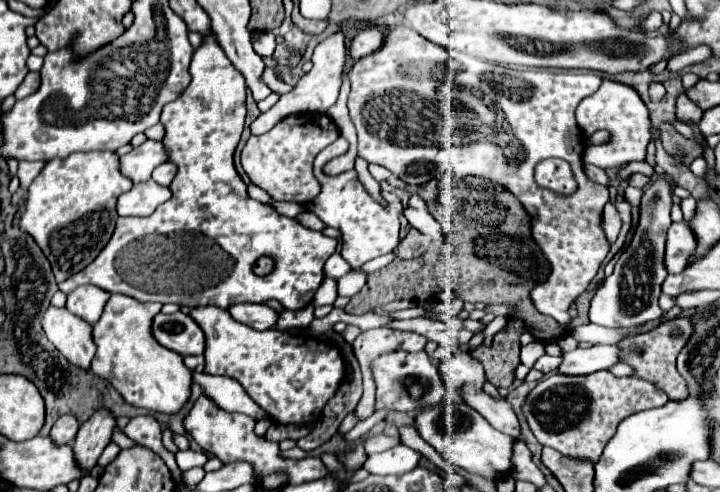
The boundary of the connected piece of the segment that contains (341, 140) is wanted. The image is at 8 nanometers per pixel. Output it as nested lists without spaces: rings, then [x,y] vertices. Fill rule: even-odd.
[[[340,134],[330,146],[326,146],[316,156],[316,160],[314,160],[314,176],[318,178],[322,190],[312,202],[306,204],[306,208],[310,212],[314,212],[318,218],[322,218],[322,222],[326,226],[338,228],[342,232],[342,256],[352,268],[358,268],[364,262],[368,262],[372,258],[378,258],[382,254],[388,254],[388,252],[392,252],[398,246],[398,242],[400,242],[398,240],[400,220],[368,194],[368,190],[362,186],[356,170],[348,170],[348,172],[342,172],[338,176],[326,176],[322,172],[322,166],[330,158],[340,156],[346,150],[348,150],[348,140]]]

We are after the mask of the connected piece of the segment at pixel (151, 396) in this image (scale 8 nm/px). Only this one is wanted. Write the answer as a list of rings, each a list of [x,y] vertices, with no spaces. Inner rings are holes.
[[[112,294],[102,318],[94,324],[94,342],[98,346],[92,370],[98,378],[110,382],[132,406],[152,412],[178,414],[192,394],[192,370],[184,366],[182,356],[160,346],[150,334],[152,316],[160,312],[158,302],[138,302],[130,296]]]

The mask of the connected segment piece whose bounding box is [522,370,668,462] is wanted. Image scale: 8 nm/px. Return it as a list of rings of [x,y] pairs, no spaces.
[[[600,370],[588,376],[548,376],[542,382],[538,382],[538,386],[534,390],[530,390],[530,394],[526,396],[524,404],[522,404],[522,412],[526,416],[526,422],[532,430],[532,434],[536,436],[536,440],[542,446],[550,446],[556,448],[562,454],[568,456],[582,456],[582,458],[590,458],[592,462],[596,462],[604,450],[604,446],[608,444],[608,440],[616,434],[618,424],[640,410],[648,410],[648,408],[656,408],[656,406],[664,406],[668,402],[668,396],[656,388],[654,384],[650,384],[648,380],[642,378],[616,378],[612,376],[608,370]]]

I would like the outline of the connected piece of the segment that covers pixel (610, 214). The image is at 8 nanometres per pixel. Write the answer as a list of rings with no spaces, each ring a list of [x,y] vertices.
[[[608,202],[604,206],[604,226],[602,226],[602,230],[604,230],[606,238],[608,238],[608,242],[614,244],[614,240],[618,238],[618,232],[620,232],[620,216],[618,216],[612,202]]]

